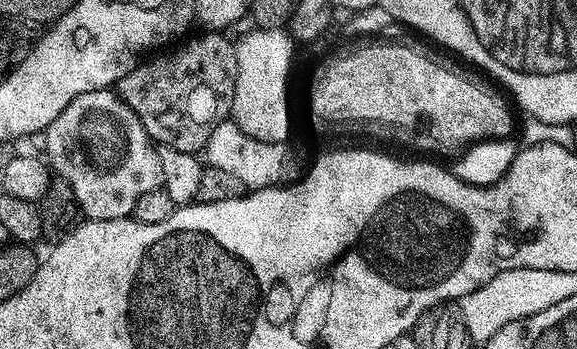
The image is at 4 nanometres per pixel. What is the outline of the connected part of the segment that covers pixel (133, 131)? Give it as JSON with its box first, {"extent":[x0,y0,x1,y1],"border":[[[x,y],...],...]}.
{"extent":[44,89,162,221],"border":[[[107,89],[76,95],[44,131],[46,134],[45,160],[49,168],[70,184],[79,210],[91,221],[121,221],[129,218],[136,207],[136,199],[144,191],[159,188],[162,172],[158,166],[155,146],[146,136],[134,115]]]}

